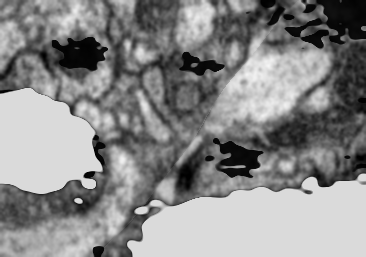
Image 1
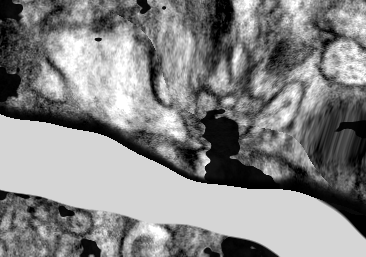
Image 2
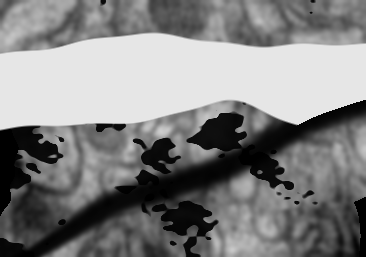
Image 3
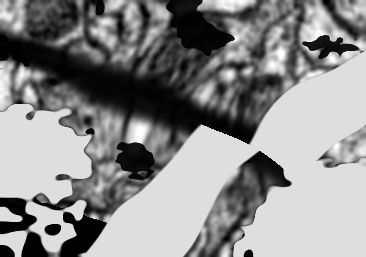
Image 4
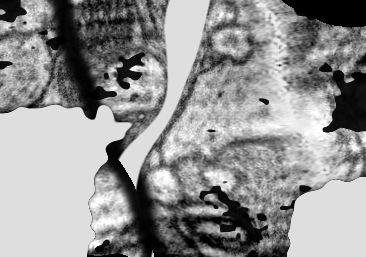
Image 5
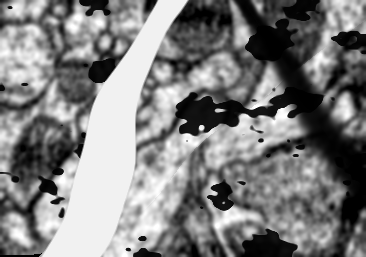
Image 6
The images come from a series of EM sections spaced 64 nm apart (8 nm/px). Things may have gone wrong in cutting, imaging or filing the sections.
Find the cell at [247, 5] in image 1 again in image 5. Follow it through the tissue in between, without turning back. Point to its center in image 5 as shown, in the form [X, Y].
[230, 42]

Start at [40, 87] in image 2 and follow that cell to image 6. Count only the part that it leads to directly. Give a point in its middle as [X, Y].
[342, 111]

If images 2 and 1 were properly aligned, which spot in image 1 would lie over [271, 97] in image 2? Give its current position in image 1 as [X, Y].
[97, 100]

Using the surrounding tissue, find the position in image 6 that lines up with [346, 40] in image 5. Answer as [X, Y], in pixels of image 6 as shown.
[341, 26]

